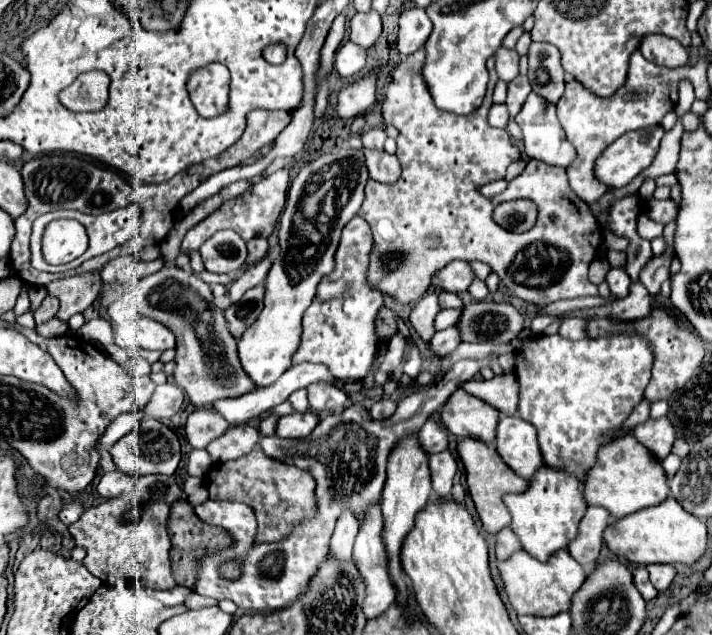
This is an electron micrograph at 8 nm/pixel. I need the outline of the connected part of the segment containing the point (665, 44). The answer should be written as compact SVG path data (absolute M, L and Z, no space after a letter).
M647 35L639 47L645 59L665 65L665 67L683 67L689 63L689 49L683 47L677 39L663 35Z

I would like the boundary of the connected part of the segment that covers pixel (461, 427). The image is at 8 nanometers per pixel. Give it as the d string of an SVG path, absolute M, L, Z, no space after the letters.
M457 389L441 409L443 425L457 437L475 437L487 445L495 443L499 411L485 401Z

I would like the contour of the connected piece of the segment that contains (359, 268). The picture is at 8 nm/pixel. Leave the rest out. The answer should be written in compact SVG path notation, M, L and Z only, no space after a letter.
M353 217L343 227L333 273L319 281L315 299L303 315L301 345L293 363L315 361L327 365L337 379L365 379L379 343L375 337L375 315L383 305L383 295L377 289L367 289L365 281L371 247L373 239L367 221Z

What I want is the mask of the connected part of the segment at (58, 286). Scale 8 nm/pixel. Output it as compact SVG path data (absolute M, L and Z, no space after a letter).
M99 271L63 277L47 285L47 293L61 301L57 317L63 321L69 321L69 317L75 313L83 313L97 299L99 289L101 289Z

